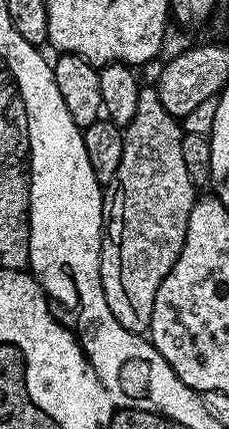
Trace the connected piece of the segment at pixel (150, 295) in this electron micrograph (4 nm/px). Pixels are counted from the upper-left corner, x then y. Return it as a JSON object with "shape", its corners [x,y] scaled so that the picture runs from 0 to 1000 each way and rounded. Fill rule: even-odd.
{"shape":[[[620,205],[607,259],[590,259],[590,277],[541,294],[537,308],[537,371],[502,415],[511,443],[493,450],[493,471],[480,466],[467,478],[467,522],[441,564],[441,657],[467,688],[467,716],[485,716],[485,734],[502,734],[502,744],[520,744],[555,772],[633,781],[659,762],[659,725],[677,716],[694,660],[712,660],[747,622],[764,622],[764,604],[782,604],[782,585],[817,548],[817,508],[834,503],[834,483],[856,473],[869,450],[799,382],[795,284],[747,270],[729,249],[712,249],[681,205]]]}

